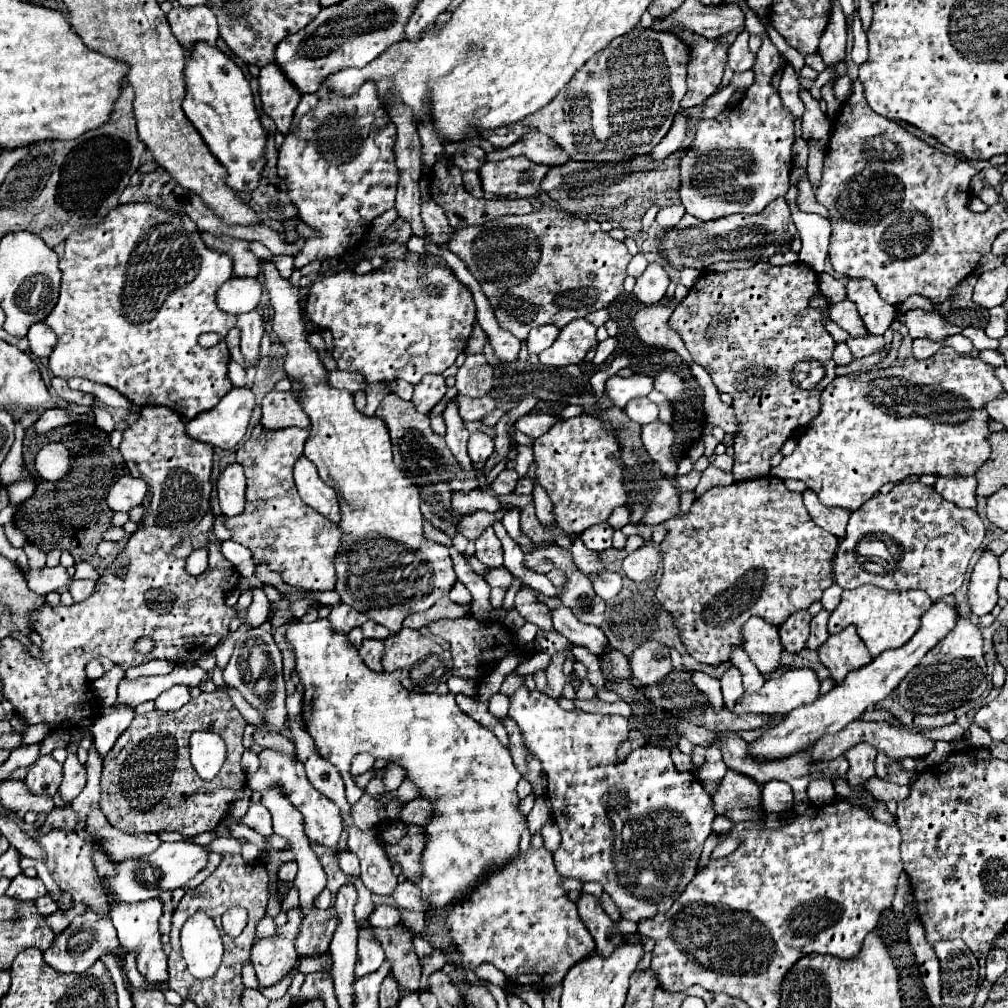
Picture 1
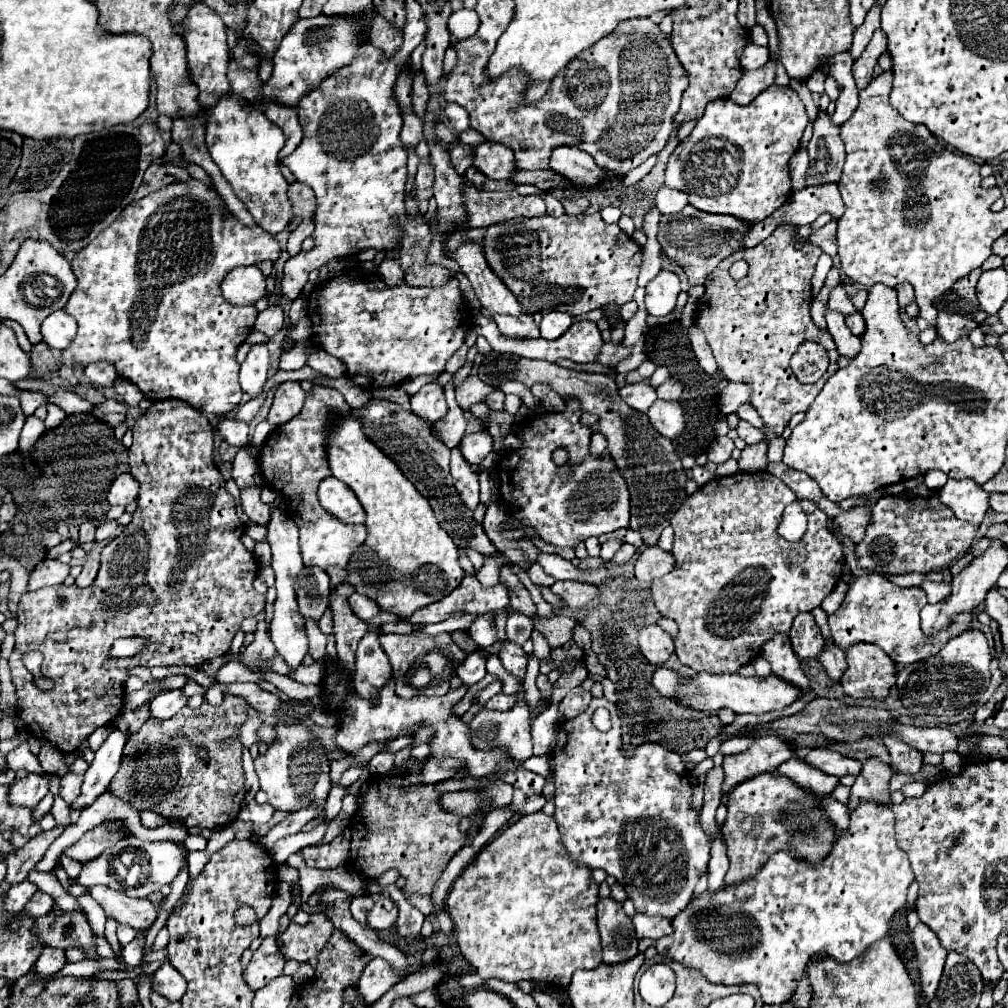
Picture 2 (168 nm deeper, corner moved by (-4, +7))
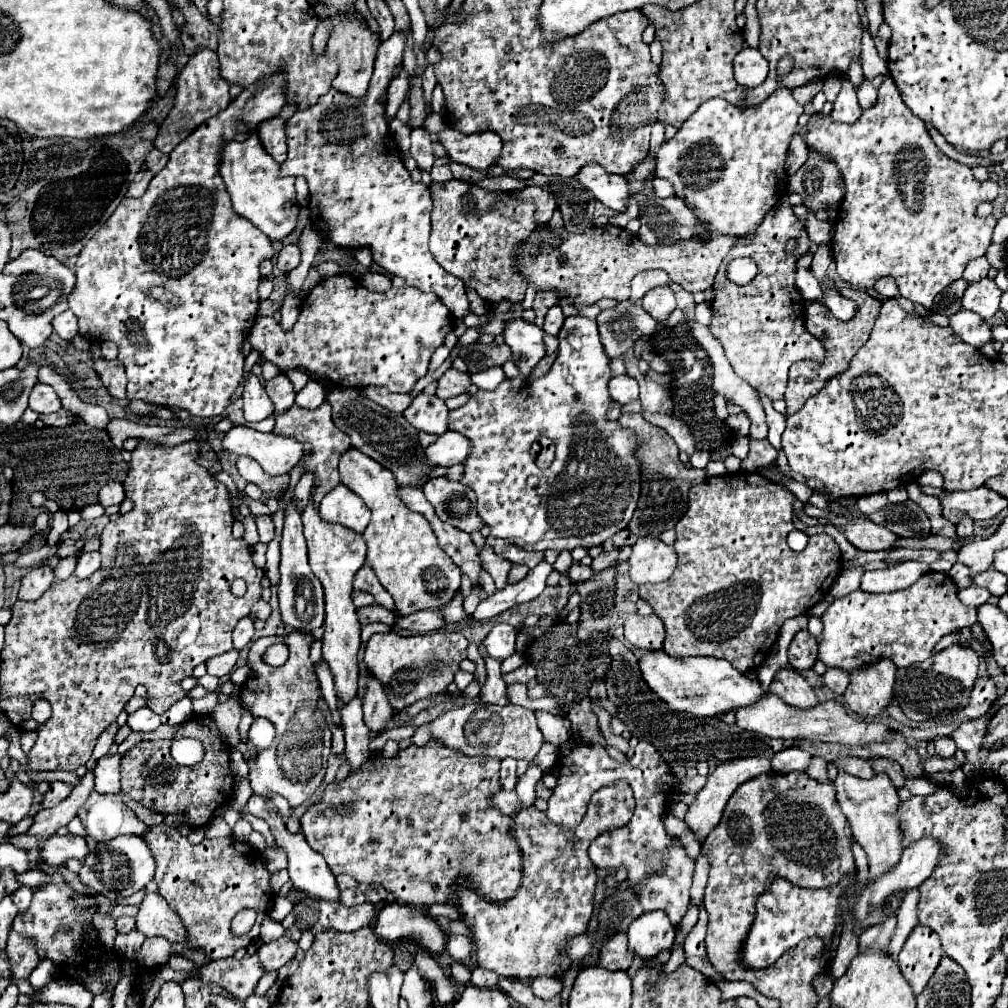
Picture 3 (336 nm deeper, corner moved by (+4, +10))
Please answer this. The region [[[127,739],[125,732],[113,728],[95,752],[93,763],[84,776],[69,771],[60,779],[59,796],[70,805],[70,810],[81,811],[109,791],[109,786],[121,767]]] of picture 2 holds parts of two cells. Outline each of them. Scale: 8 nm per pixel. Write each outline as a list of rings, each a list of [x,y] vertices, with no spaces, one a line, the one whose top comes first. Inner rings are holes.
[[[113,728],[109,737],[95,752],[93,763],[84,774],[79,796],[70,804],[70,810],[81,811],[91,806],[101,794],[109,791],[109,786],[121,767],[127,739],[125,732]]]
[[[71,771],[67,772],[60,779],[59,796],[65,800],[67,804],[71,804],[79,796],[82,787],[83,777]]]

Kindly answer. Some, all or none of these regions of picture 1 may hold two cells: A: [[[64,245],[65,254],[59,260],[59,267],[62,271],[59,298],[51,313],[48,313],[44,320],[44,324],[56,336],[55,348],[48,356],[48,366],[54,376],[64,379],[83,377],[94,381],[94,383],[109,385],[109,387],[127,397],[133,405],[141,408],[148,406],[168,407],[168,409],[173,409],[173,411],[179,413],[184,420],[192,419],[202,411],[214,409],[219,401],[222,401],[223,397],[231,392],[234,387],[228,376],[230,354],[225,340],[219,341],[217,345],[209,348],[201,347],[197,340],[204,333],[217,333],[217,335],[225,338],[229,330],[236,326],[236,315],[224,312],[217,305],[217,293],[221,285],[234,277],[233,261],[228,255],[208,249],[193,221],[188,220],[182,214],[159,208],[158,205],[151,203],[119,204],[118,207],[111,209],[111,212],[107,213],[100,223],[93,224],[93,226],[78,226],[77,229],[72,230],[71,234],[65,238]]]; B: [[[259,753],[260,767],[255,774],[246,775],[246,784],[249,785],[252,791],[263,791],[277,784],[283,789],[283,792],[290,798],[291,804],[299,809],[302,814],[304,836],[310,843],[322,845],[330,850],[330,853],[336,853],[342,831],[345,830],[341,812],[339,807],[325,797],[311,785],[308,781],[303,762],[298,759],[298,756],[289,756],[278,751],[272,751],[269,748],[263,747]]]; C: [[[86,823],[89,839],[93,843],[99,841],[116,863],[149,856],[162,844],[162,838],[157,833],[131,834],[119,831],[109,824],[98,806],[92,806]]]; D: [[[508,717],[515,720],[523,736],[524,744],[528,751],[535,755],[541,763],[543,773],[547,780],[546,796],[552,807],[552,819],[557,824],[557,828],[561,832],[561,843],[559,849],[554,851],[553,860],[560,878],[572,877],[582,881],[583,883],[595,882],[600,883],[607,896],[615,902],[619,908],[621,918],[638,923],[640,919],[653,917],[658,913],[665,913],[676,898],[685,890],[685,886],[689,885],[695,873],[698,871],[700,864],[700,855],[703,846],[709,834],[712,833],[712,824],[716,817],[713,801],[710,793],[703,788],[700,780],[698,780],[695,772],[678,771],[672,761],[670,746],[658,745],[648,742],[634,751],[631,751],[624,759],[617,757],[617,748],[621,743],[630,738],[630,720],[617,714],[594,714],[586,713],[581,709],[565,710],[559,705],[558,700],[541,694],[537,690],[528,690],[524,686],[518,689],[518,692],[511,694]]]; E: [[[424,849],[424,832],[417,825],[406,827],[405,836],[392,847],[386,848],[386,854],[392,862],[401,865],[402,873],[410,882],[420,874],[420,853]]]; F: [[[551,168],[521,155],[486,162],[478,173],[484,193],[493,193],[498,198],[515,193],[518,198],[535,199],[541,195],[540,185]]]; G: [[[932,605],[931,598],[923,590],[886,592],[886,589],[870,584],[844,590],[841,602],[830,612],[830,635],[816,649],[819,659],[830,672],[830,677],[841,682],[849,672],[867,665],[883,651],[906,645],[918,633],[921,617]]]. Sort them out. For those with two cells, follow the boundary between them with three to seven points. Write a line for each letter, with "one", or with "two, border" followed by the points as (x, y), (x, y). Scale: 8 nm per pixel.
A: one
B: one
C: one
D: one
E: one
F: one
G: two, border (830, 634), (838, 632), (852, 623), (856, 627), (857, 636), (873, 657)

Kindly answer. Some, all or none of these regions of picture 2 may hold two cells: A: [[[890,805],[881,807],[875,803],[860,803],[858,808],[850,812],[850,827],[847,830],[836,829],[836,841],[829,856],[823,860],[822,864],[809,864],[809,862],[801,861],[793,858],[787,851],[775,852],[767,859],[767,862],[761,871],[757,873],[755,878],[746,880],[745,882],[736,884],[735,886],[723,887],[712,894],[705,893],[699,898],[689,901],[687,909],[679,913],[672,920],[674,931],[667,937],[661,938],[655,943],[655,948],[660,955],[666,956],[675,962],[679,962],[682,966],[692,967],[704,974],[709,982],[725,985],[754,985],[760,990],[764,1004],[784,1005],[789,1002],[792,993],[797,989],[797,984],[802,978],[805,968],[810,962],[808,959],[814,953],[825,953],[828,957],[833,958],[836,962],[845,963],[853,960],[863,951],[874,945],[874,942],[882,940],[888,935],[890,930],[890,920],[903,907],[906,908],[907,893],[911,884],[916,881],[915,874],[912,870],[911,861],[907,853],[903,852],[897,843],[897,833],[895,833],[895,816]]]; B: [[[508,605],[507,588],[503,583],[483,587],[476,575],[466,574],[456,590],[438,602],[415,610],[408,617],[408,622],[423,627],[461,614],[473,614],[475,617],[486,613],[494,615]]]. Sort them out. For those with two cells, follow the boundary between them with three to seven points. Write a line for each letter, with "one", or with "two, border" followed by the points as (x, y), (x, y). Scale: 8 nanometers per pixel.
A: one
B: one

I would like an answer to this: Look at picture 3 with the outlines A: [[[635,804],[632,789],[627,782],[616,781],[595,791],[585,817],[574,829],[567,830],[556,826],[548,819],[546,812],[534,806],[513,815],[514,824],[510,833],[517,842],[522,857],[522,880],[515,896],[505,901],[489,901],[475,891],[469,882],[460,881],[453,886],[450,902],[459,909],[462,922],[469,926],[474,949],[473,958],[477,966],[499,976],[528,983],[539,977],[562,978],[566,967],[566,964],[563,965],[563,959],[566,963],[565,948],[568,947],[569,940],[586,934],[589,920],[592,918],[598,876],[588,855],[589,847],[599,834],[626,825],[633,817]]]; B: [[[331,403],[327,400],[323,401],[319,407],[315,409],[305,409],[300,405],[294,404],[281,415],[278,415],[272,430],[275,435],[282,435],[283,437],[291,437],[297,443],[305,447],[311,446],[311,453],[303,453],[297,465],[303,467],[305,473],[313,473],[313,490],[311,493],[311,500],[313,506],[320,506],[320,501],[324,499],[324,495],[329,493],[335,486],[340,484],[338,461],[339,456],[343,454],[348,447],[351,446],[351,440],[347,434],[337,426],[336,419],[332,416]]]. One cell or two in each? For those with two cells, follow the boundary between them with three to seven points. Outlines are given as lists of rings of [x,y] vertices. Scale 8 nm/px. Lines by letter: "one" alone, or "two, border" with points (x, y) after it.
A: one
B: one

